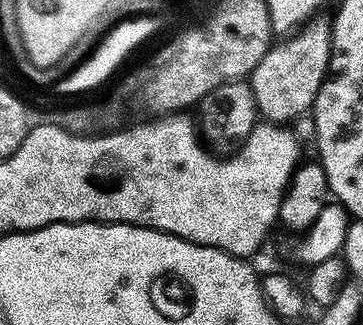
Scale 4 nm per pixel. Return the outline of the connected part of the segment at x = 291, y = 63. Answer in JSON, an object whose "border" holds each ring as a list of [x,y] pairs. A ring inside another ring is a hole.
{"border":[[[317,17],[307,24],[299,33],[285,38],[284,43],[273,46],[269,54],[254,69],[250,76],[250,86],[256,98],[256,110],[269,123],[277,125],[292,125],[295,119],[300,119],[304,114],[311,112],[318,101],[318,93],[328,79],[332,69],[332,27],[331,18]]]}

